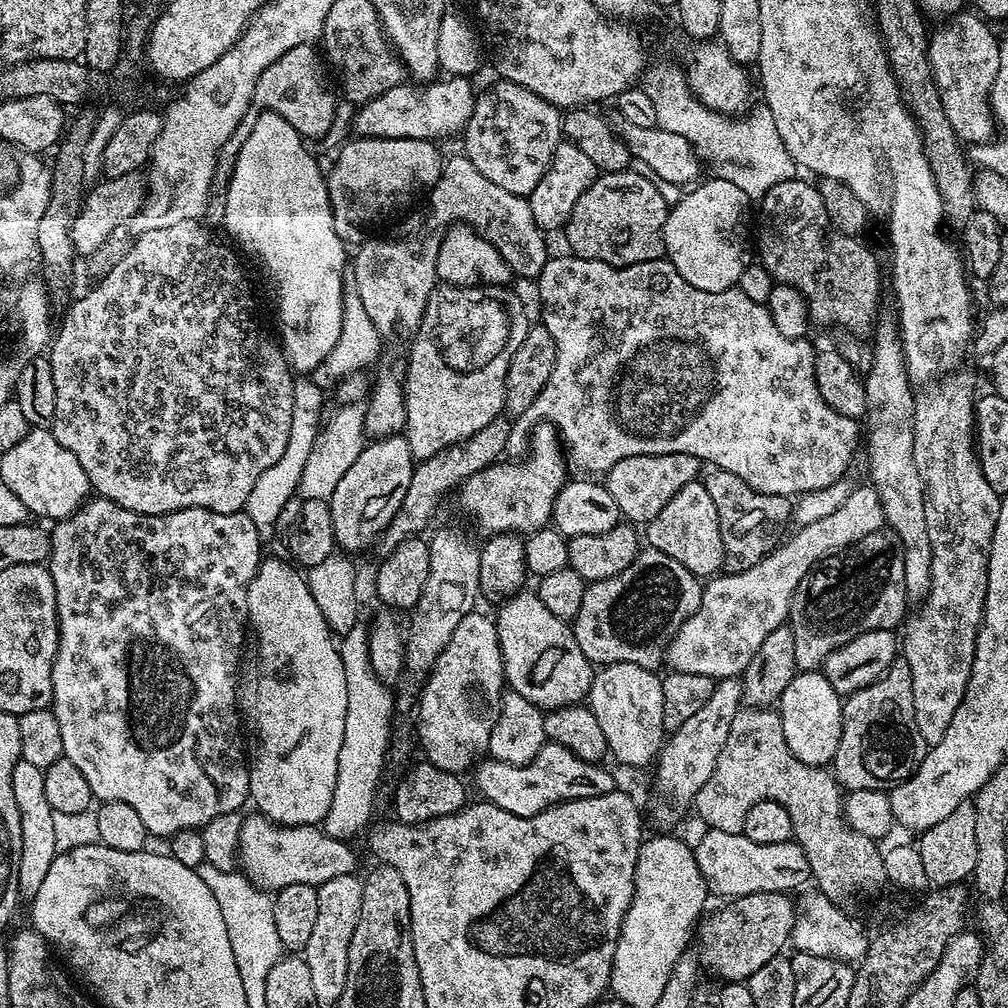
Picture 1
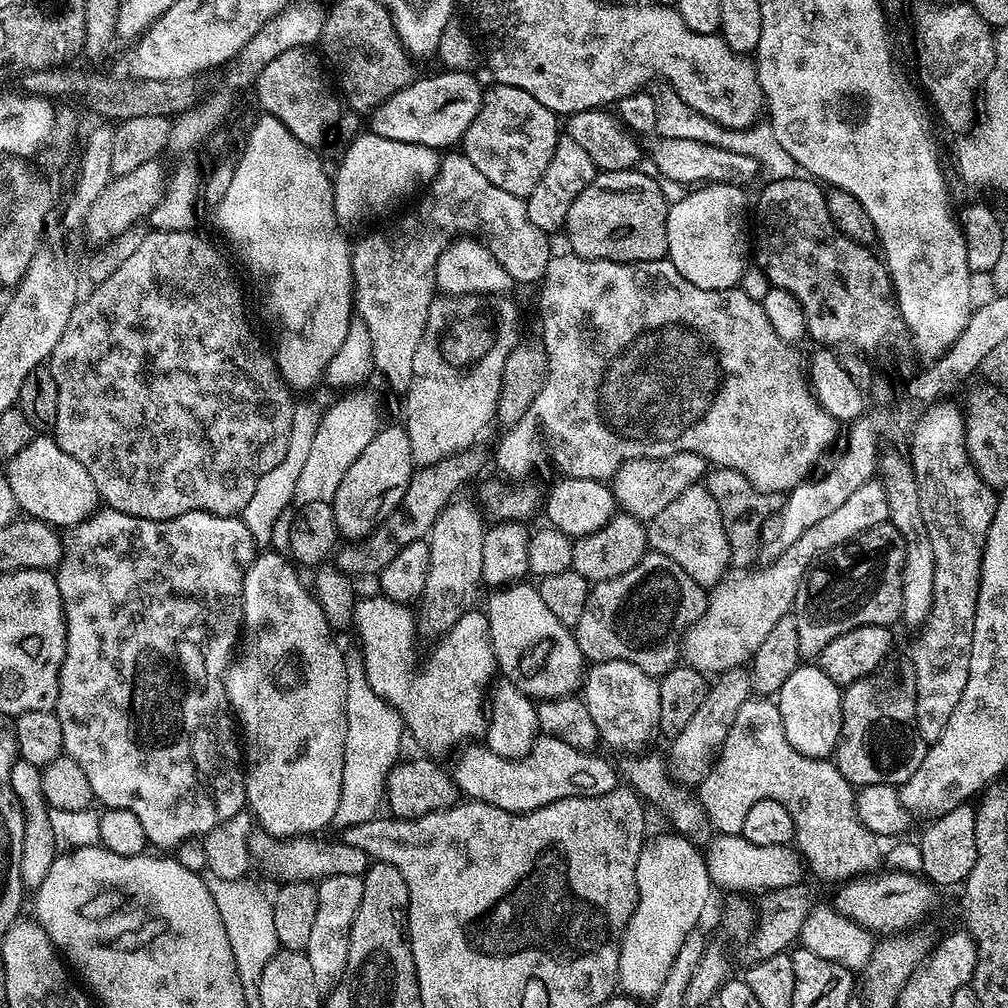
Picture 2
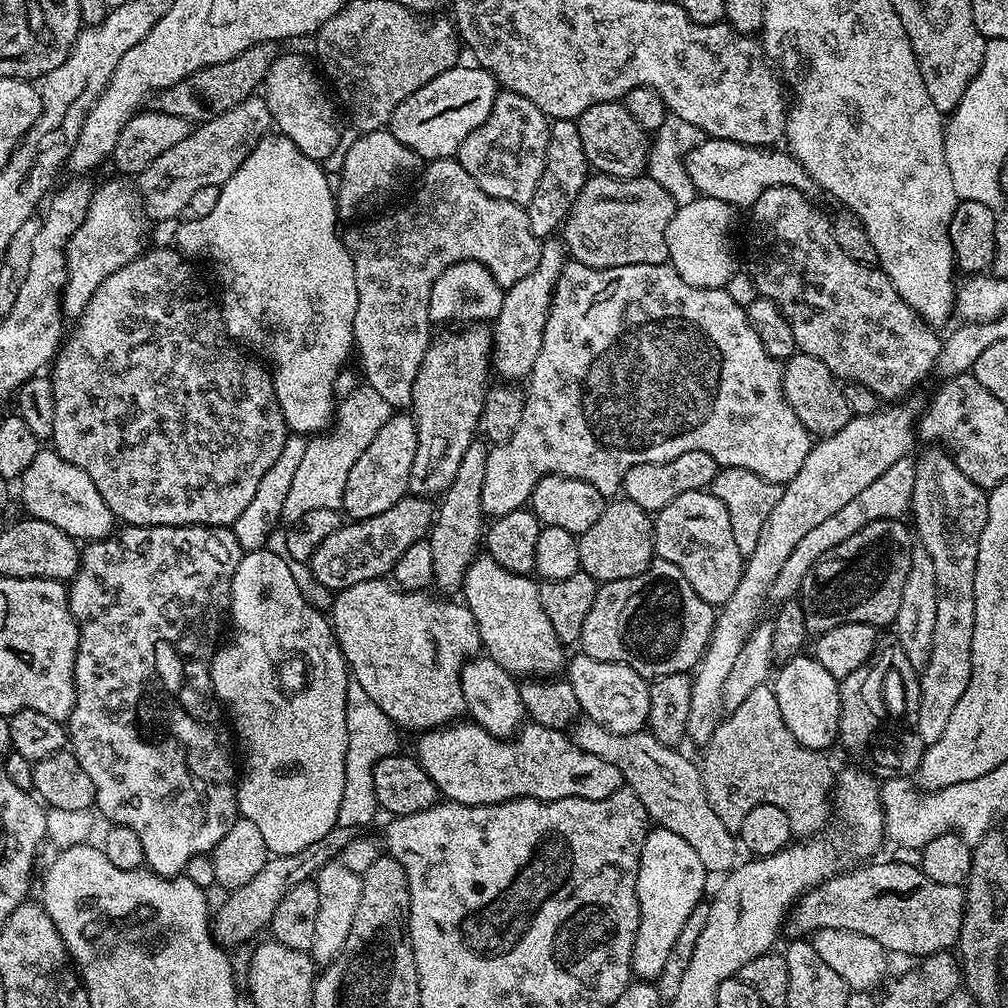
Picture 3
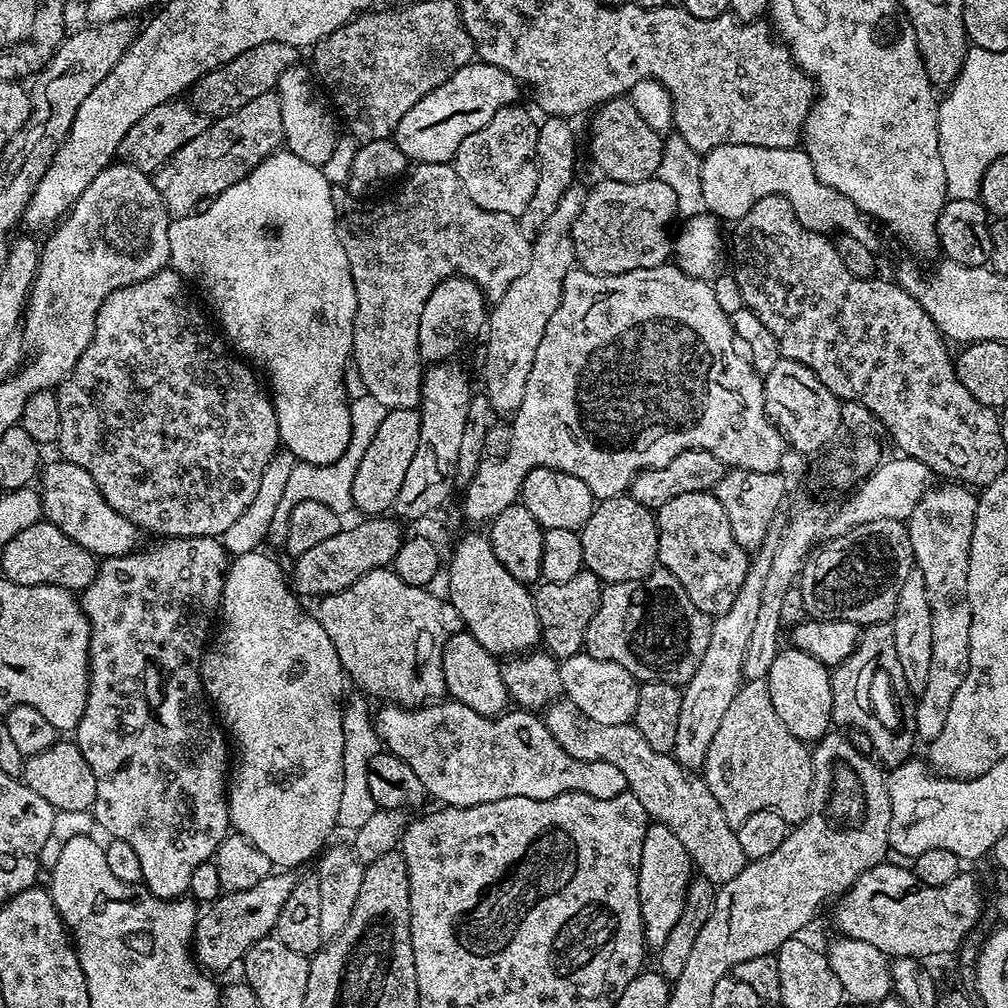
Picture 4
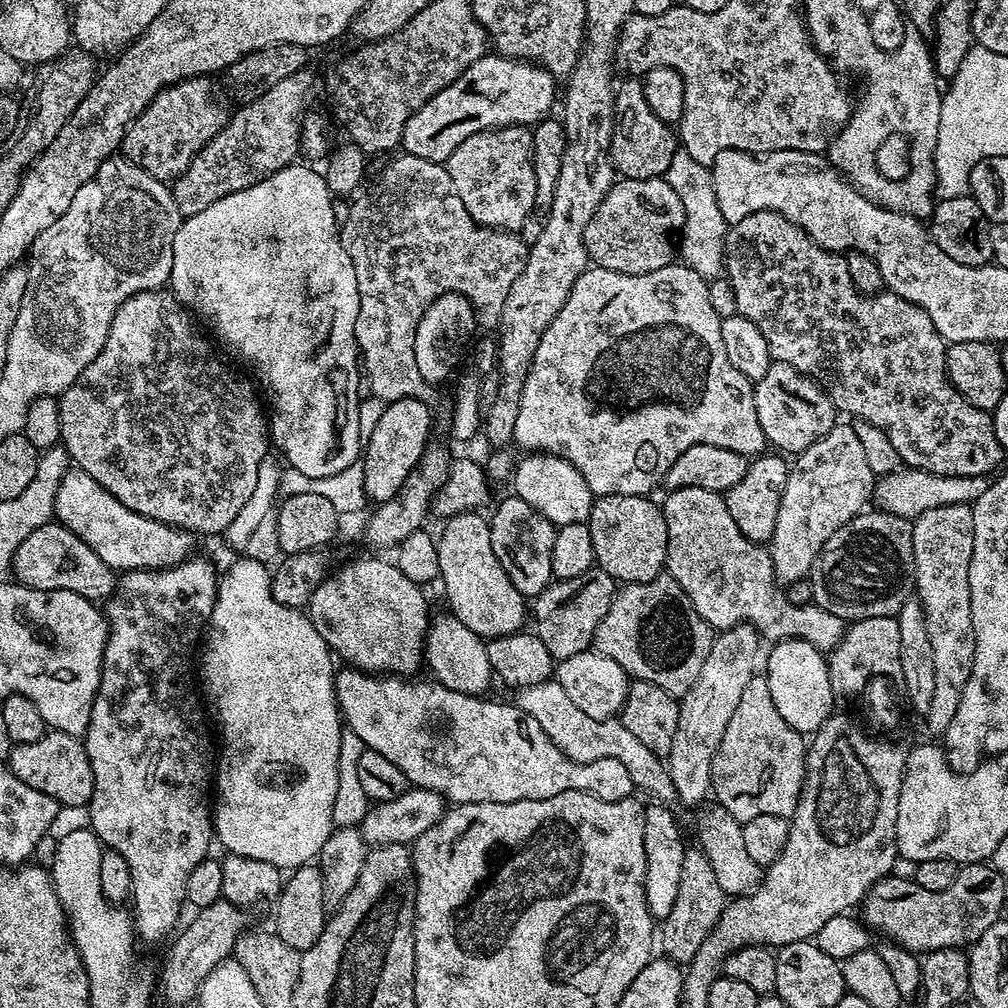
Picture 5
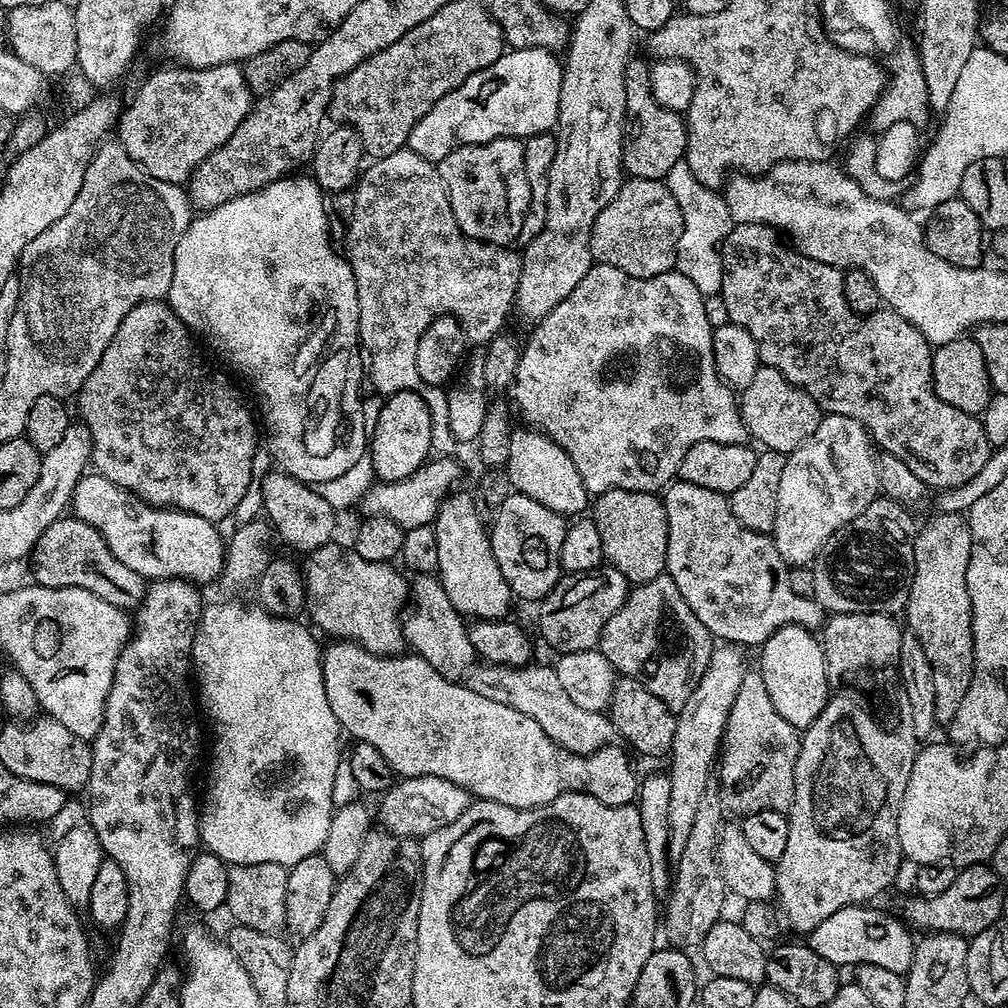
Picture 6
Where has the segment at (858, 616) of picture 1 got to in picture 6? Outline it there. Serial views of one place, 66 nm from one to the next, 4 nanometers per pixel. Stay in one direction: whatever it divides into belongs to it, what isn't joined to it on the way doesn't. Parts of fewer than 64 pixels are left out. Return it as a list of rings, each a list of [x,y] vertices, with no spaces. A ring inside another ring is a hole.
[[[877,498],[842,530],[838,530],[822,546],[811,565],[814,574],[814,599],[824,607],[825,613],[834,612],[887,612],[900,614],[908,607],[908,595],[914,574],[914,542],[918,524],[912,521],[911,511],[898,501]]]

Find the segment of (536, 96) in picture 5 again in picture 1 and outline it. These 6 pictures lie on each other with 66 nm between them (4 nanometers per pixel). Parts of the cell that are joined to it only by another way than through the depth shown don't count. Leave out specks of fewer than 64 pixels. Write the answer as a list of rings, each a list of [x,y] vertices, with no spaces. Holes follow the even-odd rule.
[[[448,76],[435,82],[425,83],[423,87],[413,86],[408,82],[394,86],[386,90],[386,94],[378,94],[378,98],[361,104],[355,109],[355,135],[387,140],[414,138],[433,142],[440,142],[443,136],[452,136],[455,132],[457,135],[467,124],[476,105],[478,92],[477,89],[472,89],[472,83],[471,79],[462,76]]]

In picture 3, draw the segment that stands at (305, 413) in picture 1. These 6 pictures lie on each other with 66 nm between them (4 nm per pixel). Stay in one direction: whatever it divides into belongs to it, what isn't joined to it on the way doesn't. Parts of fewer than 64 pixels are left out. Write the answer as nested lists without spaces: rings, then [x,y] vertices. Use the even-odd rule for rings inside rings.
[[[289,435],[286,446],[282,446],[282,454],[278,454],[274,466],[270,466],[270,470],[266,470],[262,482],[258,482],[258,490],[254,494],[254,499],[248,503],[246,510],[242,510],[242,514],[238,514],[235,524],[231,525],[231,530],[238,538],[244,552],[257,552],[259,548],[266,545],[268,551],[278,554],[278,558],[288,560],[286,550],[288,534],[283,527],[276,528],[276,523],[281,523],[283,507],[289,496],[290,486],[293,485],[294,474],[301,465],[302,456],[306,452],[308,443],[309,441],[303,435]]]

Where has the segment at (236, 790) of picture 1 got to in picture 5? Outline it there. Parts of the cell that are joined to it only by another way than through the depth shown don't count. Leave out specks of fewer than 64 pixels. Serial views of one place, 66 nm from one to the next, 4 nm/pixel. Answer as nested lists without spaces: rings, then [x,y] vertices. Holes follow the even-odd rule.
[[[199,554],[193,555],[181,564],[173,564],[170,568],[138,568],[125,572],[119,577],[118,587],[106,601],[106,619],[108,622],[108,641],[104,647],[104,669],[100,675],[100,692],[94,698],[94,706],[90,714],[88,729],[82,737],[84,749],[90,758],[90,766],[94,770],[94,794],[92,801],[86,806],[92,823],[93,832],[105,849],[118,852],[126,858],[131,866],[132,879],[131,907],[134,909],[134,927],[141,937],[152,940],[155,936],[173,935],[172,927],[180,916],[180,907],[185,907],[186,878],[190,878],[190,870],[198,866],[209,855],[208,847],[214,844],[214,812],[210,807],[210,789],[214,784],[214,744],[212,736],[204,729],[204,708],[198,684],[192,681],[194,676],[194,660],[192,651],[197,651],[202,640],[202,633],[211,621],[214,602],[216,601],[216,585],[218,571],[208,560]]]

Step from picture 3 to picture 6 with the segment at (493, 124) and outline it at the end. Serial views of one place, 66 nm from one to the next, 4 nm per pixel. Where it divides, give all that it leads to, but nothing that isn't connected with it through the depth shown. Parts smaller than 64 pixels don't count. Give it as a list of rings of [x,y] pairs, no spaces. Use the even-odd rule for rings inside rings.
[[[500,136],[485,144],[463,144],[446,158],[438,161],[440,177],[448,191],[450,206],[464,236],[482,240],[486,244],[511,245],[519,241],[522,222],[530,206],[530,182],[526,182],[526,158],[524,140],[515,136]]]

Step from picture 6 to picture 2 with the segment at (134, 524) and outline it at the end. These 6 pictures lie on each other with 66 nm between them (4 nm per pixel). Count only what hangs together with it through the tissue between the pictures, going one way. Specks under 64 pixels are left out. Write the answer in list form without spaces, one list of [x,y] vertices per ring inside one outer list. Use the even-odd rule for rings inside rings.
[[[37,435],[30,442],[30,446],[22,450],[22,454],[7,461],[6,468],[17,509],[33,520],[51,524],[57,530],[67,530],[75,524],[83,523],[97,511],[101,503],[90,474],[86,474],[86,466],[70,458],[70,454],[57,446],[51,435]]]

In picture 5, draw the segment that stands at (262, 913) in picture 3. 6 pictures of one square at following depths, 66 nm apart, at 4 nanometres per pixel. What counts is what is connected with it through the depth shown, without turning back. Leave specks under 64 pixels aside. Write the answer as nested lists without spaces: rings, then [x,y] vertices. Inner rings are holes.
[[[221,898],[218,902],[199,909],[188,928],[173,937],[160,972],[160,988],[158,984],[159,993],[161,990],[168,1003],[180,1006],[191,999],[193,1001],[205,978],[233,955],[236,940],[244,932],[242,912],[243,909],[239,905]]]

